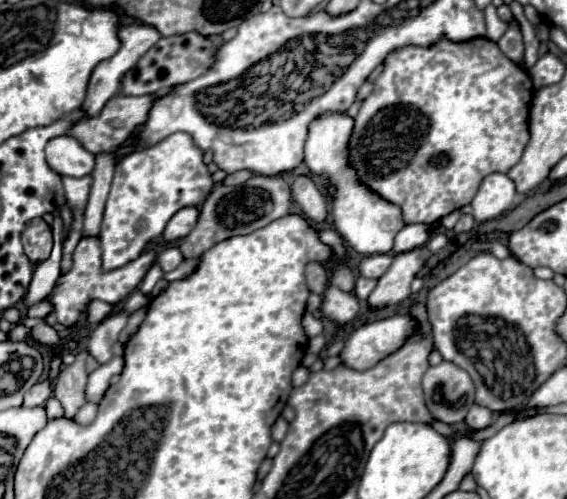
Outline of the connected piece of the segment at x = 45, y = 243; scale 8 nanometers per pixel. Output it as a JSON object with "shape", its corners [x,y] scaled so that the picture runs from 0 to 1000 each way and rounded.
{"shape":[[[62,439],[51,447],[51,455],[41,467],[41,495],[55,527],[69,527],[86,515],[93,483],[90,483],[90,459],[76,439]]]}

